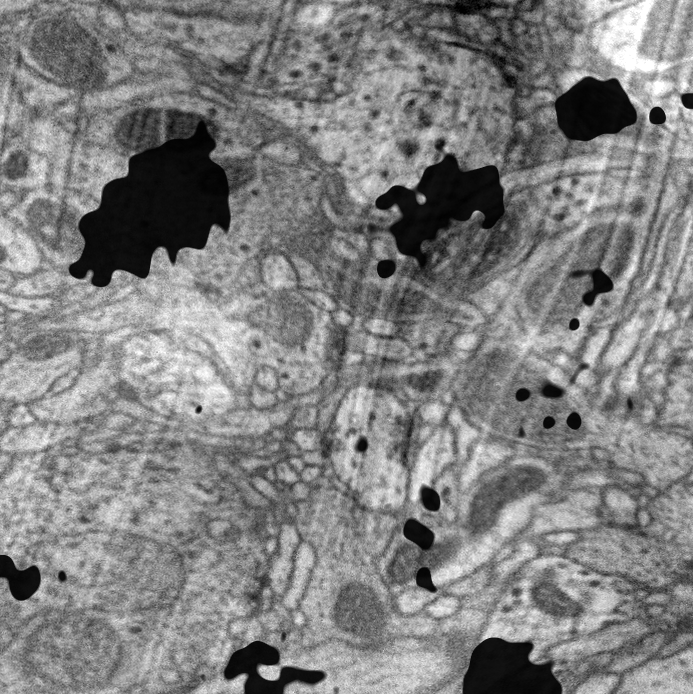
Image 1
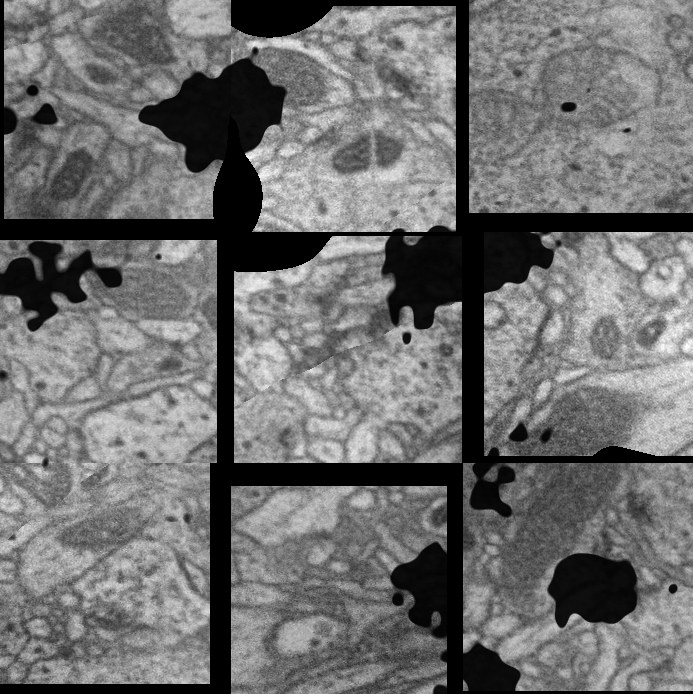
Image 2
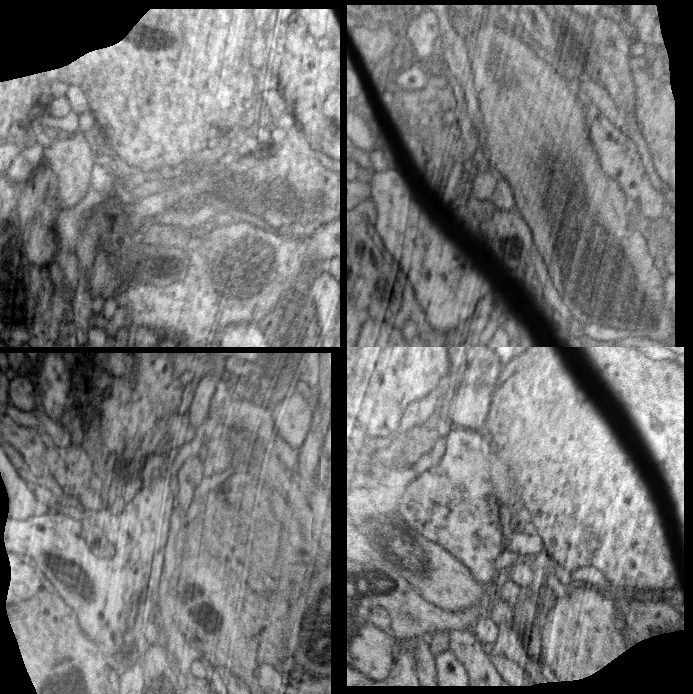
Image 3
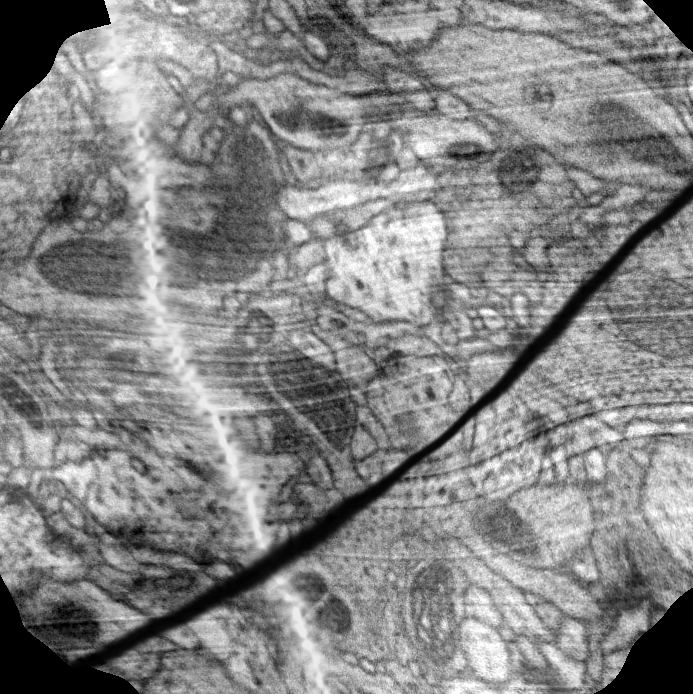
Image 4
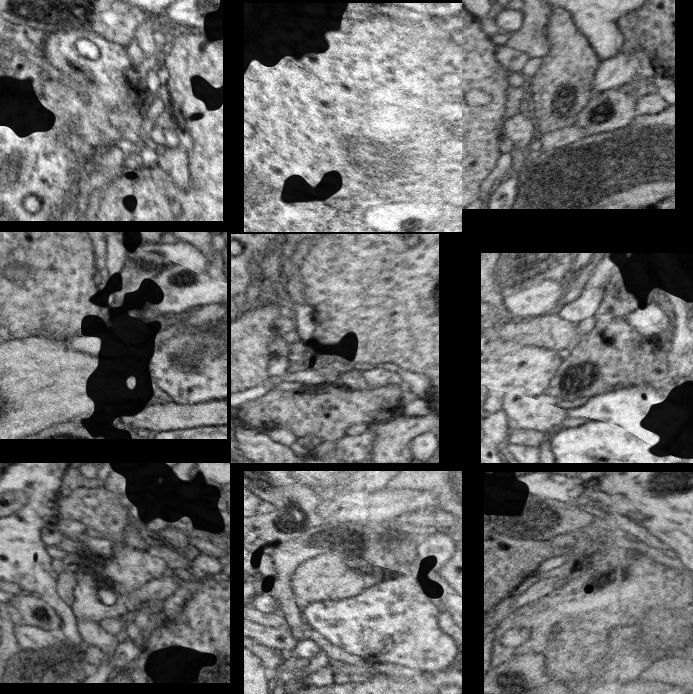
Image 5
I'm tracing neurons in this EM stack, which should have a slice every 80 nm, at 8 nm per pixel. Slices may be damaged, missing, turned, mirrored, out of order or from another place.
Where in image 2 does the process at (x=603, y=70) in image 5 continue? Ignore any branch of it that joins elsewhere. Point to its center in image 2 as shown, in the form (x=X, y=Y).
(x=666, y=281)

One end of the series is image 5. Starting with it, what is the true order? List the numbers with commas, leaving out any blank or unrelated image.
5, 3, 2, 4, 1

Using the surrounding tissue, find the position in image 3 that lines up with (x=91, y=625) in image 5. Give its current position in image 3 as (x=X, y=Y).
(x=187, y=426)

